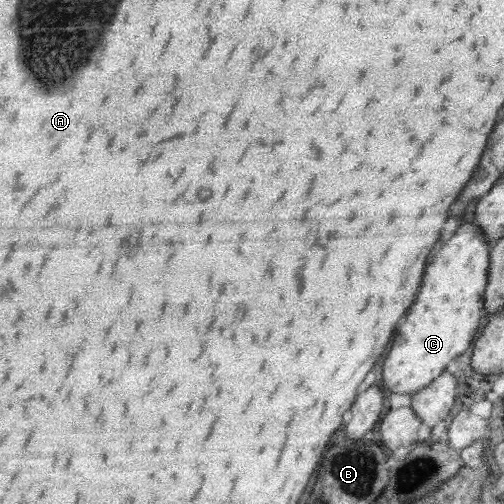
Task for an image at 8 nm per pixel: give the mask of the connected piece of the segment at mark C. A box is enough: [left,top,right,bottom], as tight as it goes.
[381,223,491,395]

